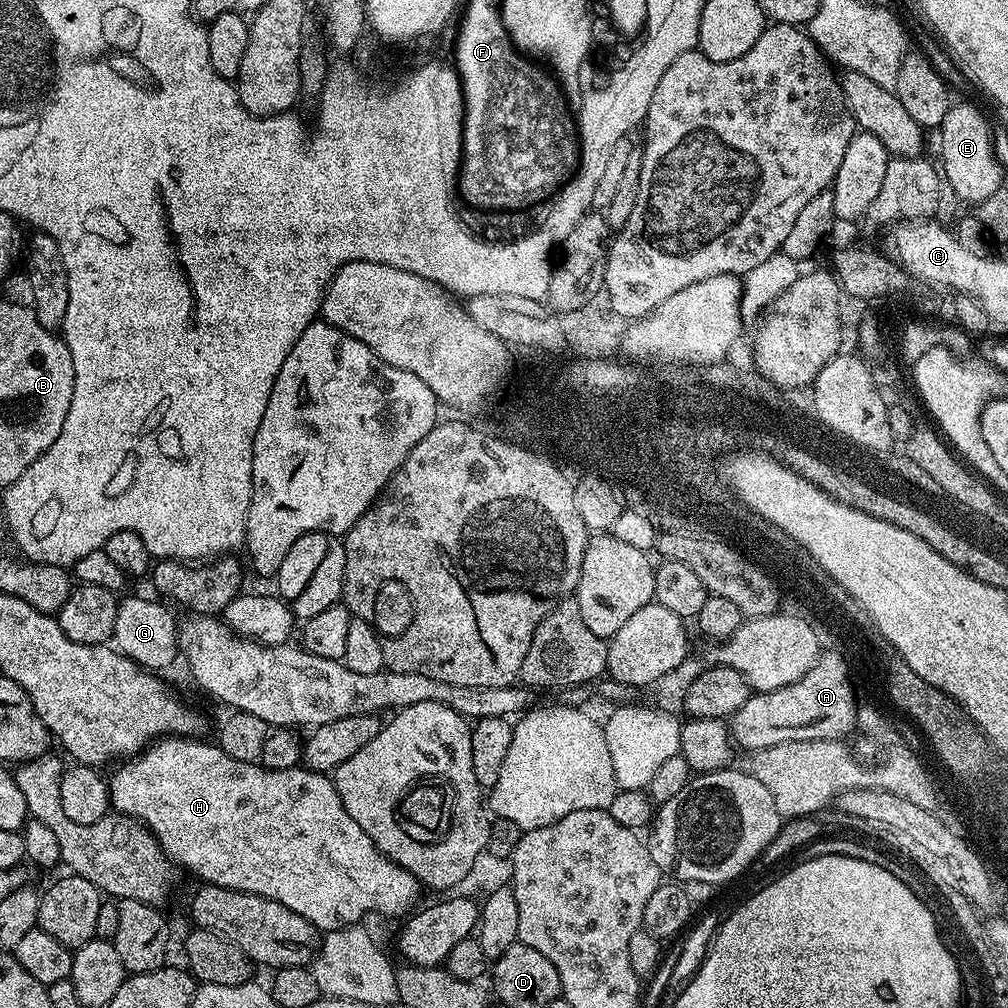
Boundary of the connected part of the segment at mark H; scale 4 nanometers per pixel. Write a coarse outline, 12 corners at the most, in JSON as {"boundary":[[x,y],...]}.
{"boundary":[[161,738],[111,807],[321,933],[422,885],[331,775]]}

